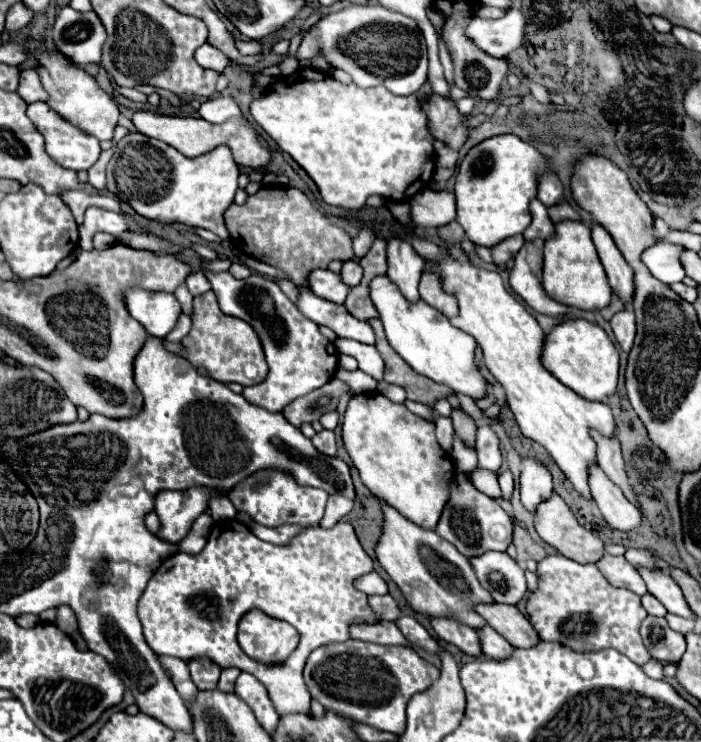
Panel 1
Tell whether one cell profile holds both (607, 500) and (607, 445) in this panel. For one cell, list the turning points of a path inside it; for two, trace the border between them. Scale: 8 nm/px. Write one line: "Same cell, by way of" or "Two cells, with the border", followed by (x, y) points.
Two cells, with the border (597, 461), (602, 470), (609, 476), (609, 479), (614, 484), (617, 484), (617, 487), (621, 488), (621, 491), (624, 492), (632, 504), (636, 505)

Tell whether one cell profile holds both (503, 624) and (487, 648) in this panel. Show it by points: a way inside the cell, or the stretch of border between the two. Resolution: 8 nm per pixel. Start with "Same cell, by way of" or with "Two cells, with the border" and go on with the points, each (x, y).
Two cells, with the border (487, 625), (490, 625), (498, 634), (504, 636), (515, 649)

